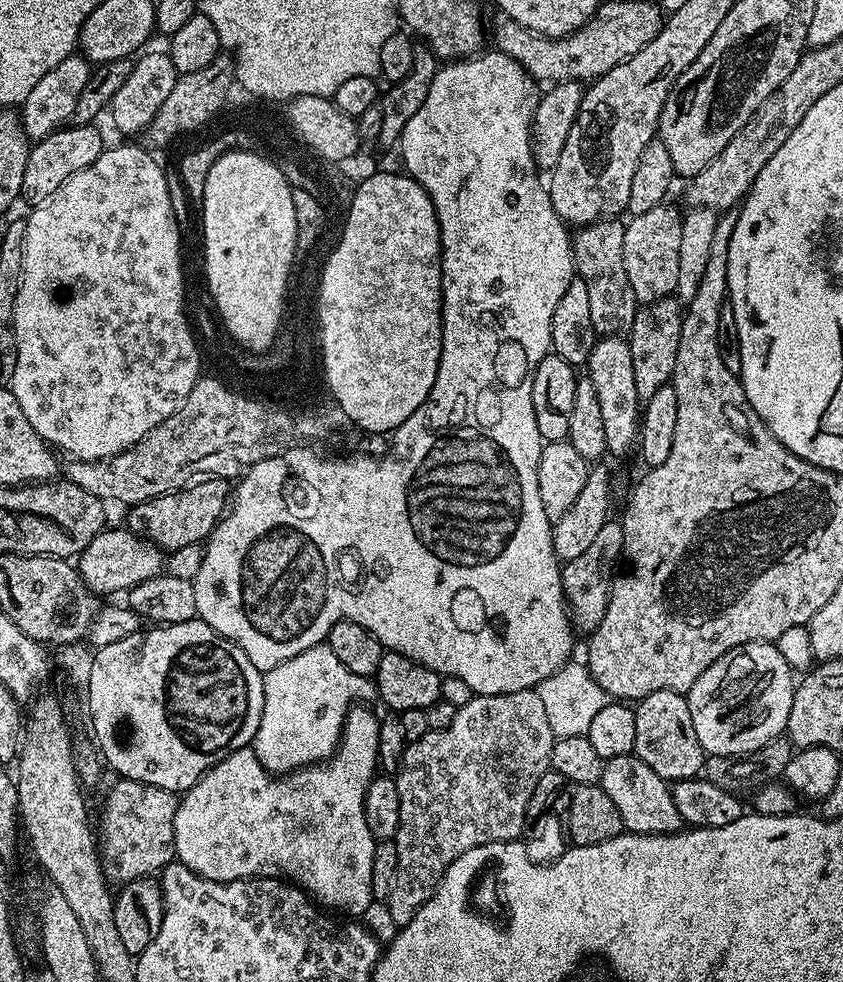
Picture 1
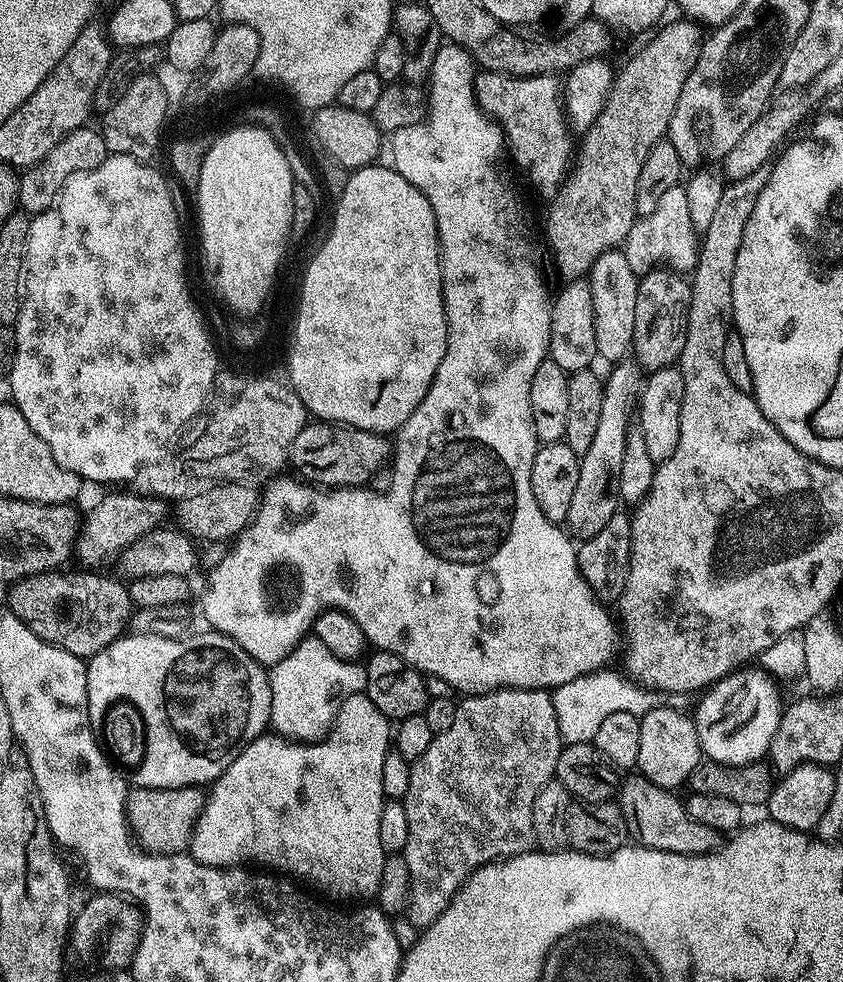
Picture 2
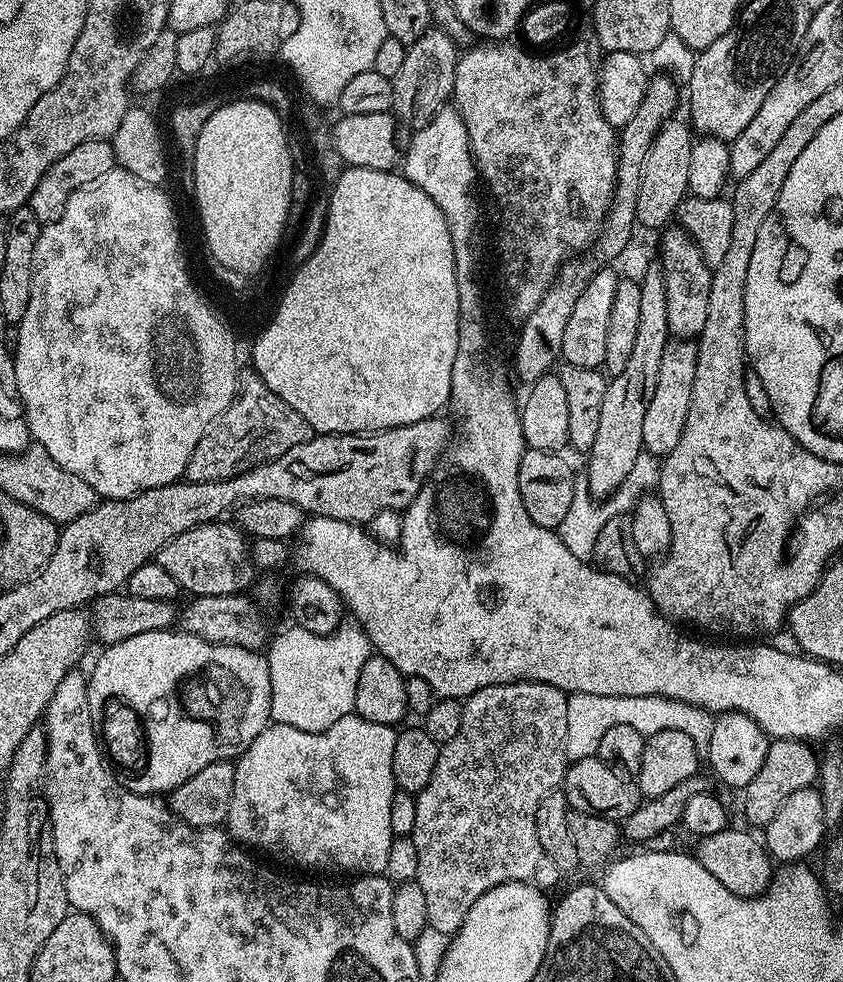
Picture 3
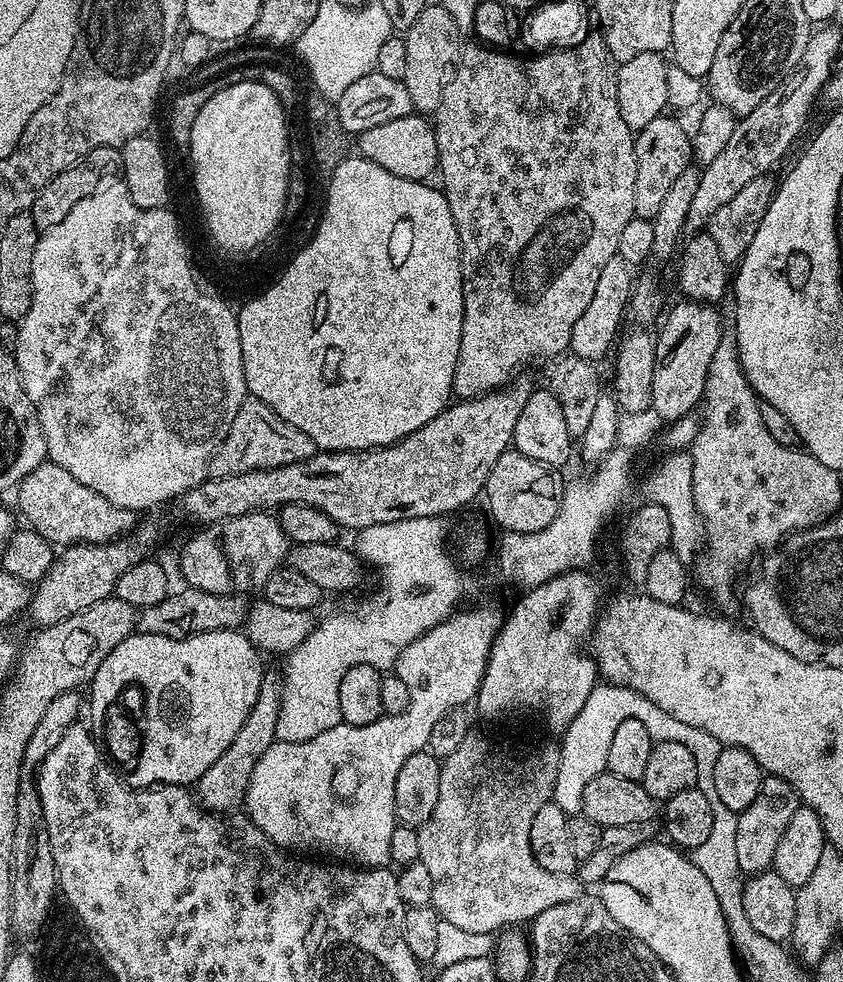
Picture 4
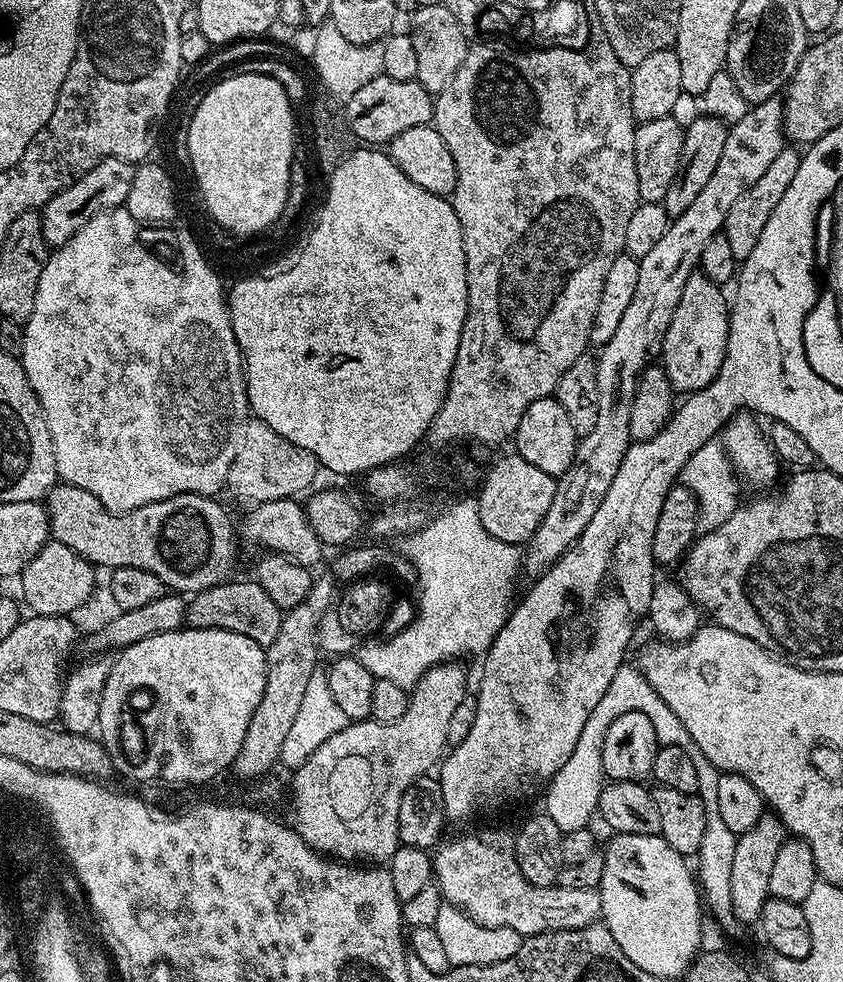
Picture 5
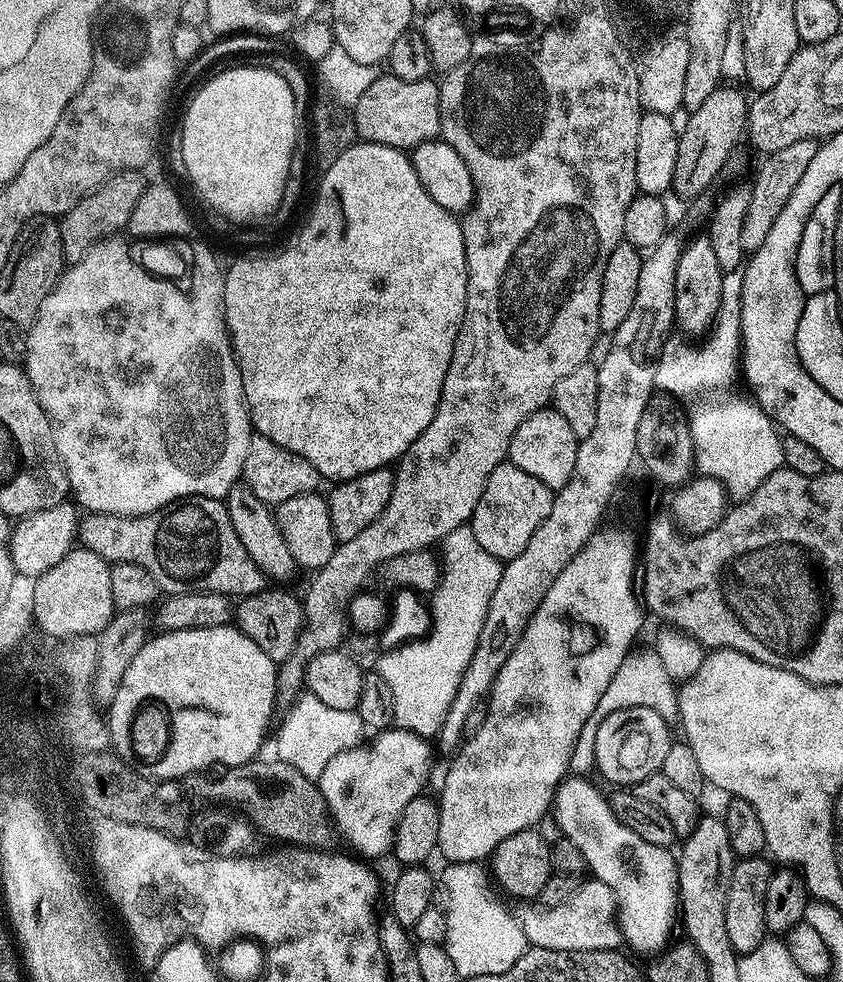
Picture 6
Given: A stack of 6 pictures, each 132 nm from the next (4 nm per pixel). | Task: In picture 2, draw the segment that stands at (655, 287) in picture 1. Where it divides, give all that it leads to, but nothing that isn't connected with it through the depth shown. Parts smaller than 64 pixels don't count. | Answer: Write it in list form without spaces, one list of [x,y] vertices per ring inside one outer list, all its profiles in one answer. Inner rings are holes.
[[[675,184],[666,190],[653,212],[637,218],[634,226],[630,226],[630,234],[624,239],[622,251],[626,254],[626,262],[630,262],[630,270],[634,270],[638,278],[661,266],[669,266],[681,274],[691,274],[696,271],[700,260],[701,241],[701,233],[690,218],[686,190]]]

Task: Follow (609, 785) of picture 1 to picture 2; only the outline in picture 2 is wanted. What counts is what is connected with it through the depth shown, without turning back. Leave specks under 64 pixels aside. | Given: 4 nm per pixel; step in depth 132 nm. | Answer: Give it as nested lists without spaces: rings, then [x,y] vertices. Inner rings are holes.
[[[639,774],[632,775],[618,789],[618,807],[626,818],[629,837],[639,847],[687,856],[705,856],[721,847],[722,834],[718,830],[710,830],[710,826],[702,826],[702,822],[694,822],[694,818],[686,814],[684,800],[676,797],[679,795],[675,791],[654,786]]]

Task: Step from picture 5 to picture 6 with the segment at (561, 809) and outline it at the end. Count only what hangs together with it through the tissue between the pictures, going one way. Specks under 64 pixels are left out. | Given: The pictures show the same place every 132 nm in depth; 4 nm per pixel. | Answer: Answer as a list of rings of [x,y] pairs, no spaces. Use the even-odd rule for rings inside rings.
[[[656,653],[630,654],[618,666],[614,678],[610,678],[610,686],[606,686],[602,698],[598,698],[598,706],[594,706],[594,714],[586,718],[586,726],[578,734],[578,742],[574,742],[574,754],[568,763],[569,769],[576,774],[588,774],[593,771],[596,755],[594,754],[594,738],[598,734],[598,726],[602,718],[614,714],[614,710],[626,710],[627,708],[649,708],[654,710],[664,720],[671,721],[678,712],[678,688],[666,674],[666,666],[662,666],[662,658]]]

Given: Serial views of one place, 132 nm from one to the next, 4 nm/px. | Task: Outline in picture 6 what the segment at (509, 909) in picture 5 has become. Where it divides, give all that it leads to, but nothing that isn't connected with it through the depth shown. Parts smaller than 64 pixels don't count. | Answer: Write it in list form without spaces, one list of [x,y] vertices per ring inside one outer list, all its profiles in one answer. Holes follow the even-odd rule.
[[[585,879],[574,895],[562,902],[562,906],[535,911],[522,916],[525,938],[531,947],[563,952],[610,952],[621,947],[622,924],[618,919],[618,903],[606,882]]]

